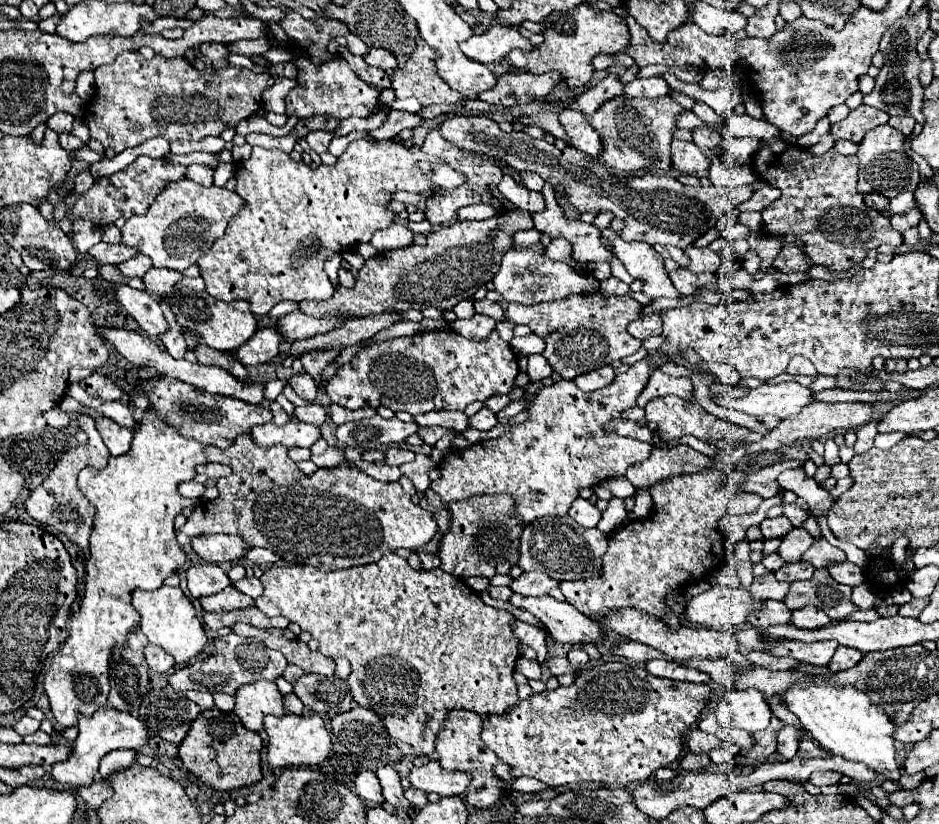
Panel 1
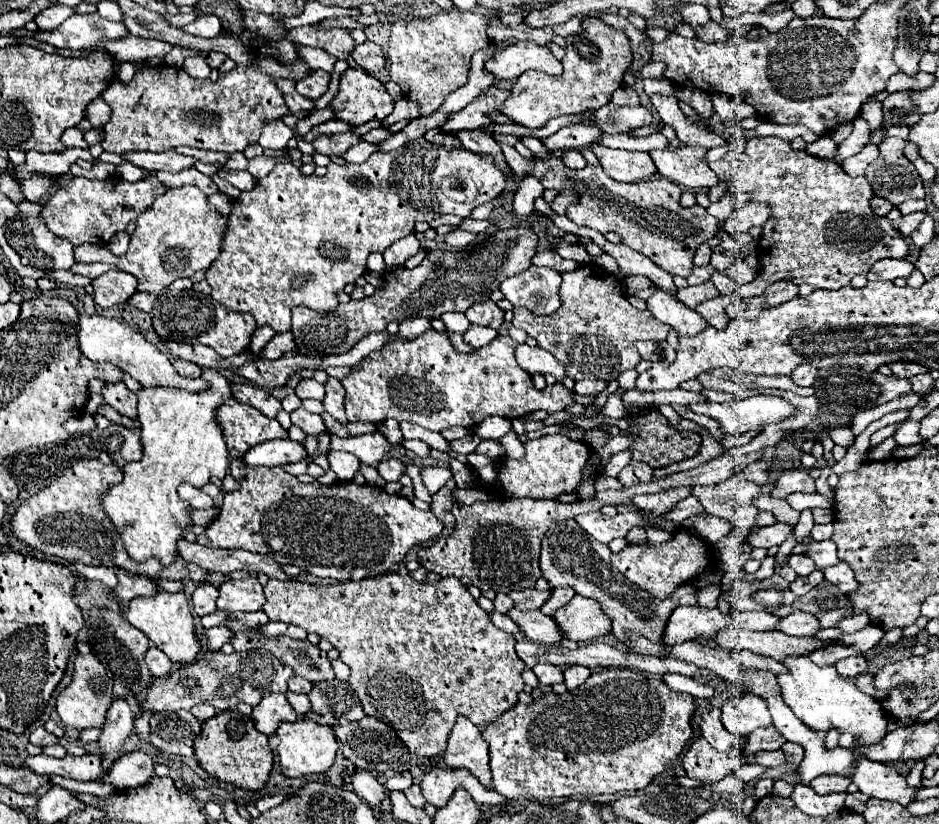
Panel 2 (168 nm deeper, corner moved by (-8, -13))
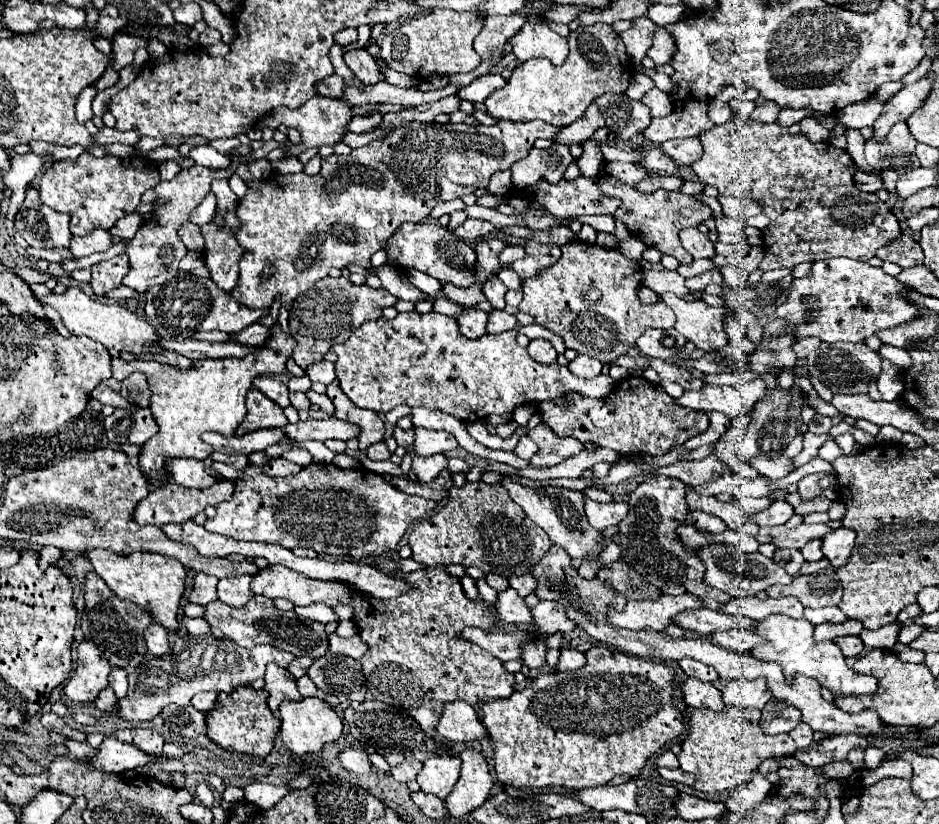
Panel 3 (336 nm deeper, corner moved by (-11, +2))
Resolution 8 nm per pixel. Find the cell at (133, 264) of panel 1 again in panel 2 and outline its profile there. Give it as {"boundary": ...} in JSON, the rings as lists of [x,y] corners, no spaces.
{"boundary":[[[111,270],[93,280],[95,302],[101,308],[115,306],[119,302],[129,300],[137,292],[137,278],[129,276],[121,270]]]}

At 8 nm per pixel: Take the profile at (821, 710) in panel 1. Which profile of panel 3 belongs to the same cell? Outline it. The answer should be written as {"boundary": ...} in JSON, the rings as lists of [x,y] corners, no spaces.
{"boundary":[[[780,613],[768,615],[764,621],[756,623],[752,631],[758,637],[762,637],[764,643],[752,647],[750,655],[756,659],[762,659],[762,661],[780,663],[784,669],[784,675],[788,679],[792,679],[794,673],[802,673],[806,677],[814,677],[820,685],[824,685],[832,693],[844,693],[844,695],[868,695],[868,693],[876,693],[876,689],[878,689],[876,677],[858,675],[846,665],[844,655],[834,641],[814,641],[812,639],[814,625],[804,617],[792,619],[792,617],[782,617]]]}

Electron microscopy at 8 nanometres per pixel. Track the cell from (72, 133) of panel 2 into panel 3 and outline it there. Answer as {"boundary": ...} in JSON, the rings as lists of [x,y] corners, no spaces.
{"boundary":[[[92,85],[80,93],[78,103],[76,103],[76,119],[80,123],[84,123],[86,119],[94,117],[94,113],[92,113],[92,99],[94,97],[96,97],[96,89]]]}

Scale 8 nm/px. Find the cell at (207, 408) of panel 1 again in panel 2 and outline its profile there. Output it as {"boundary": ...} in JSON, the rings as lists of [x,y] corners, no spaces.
{"boundary":[[[229,400],[217,408],[217,422],[223,430],[223,440],[231,458],[243,456],[249,448],[275,438],[285,438],[287,430],[275,420],[261,414],[257,408]]]}

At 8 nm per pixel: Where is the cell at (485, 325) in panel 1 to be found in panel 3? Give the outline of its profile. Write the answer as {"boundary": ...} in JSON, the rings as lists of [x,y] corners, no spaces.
{"boundary":[[[472,309],[472,311],[460,313],[460,317],[456,317],[456,323],[460,325],[460,331],[468,339],[482,337],[486,333],[486,321],[488,321],[488,313],[480,311],[480,309]]]}

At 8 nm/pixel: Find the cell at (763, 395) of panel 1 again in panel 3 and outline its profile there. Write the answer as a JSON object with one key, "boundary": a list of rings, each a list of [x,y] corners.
{"boundary":[[[762,379],[722,387],[702,385],[702,389],[698,391],[684,391],[684,395],[676,399],[676,405],[696,411],[718,411],[730,419],[738,419],[752,411],[764,387],[766,385]]]}

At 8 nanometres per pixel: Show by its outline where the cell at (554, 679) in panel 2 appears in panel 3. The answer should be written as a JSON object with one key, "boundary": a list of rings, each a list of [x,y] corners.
{"boundary":[[[528,641],[528,645],[524,645],[524,649],[522,649],[520,659],[530,669],[542,667],[546,663],[546,645],[544,645],[544,641]]]}

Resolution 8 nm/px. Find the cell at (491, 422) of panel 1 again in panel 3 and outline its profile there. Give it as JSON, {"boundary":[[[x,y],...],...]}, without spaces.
{"boundary":[[[414,429],[414,443],[412,447],[408,447],[408,451],[414,451],[416,455],[428,457],[434,453],[446,453],[458,447],[458,441],[454,439],[454,435],[446,433],[446,431],[428,431],[428,429]]]}

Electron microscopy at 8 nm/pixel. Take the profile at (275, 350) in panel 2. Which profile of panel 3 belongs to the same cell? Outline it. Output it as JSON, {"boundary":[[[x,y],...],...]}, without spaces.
{"boundary":[[[252,323],[252,325],[248,325],[248,329],[242,329],[240,333],[230,335],[230,341],[240,343],[240,345],[256,347],[256,345],[262,345],[268,337],[270,337],[270,329],[266,329],[260,323]]]}

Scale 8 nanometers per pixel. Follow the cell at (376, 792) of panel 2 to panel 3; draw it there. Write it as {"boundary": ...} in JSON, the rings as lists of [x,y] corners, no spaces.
{"boundary":[[[344,749],[338,755],[340,765],[356,775],[368,775],[372,771],[372,765],[368,761],[368,755],[362,749]]]}

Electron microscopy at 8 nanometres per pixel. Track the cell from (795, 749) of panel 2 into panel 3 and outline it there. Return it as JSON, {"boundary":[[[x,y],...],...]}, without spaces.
{"boundary":[[[800,723],[796,729],[790,731],[790,737],[794,739],[796,747],[802,749],[802,747],[808,747],[808,745],[812,743],[812,733],[814,733],[814,731],[812,731],[806,723]]]}

